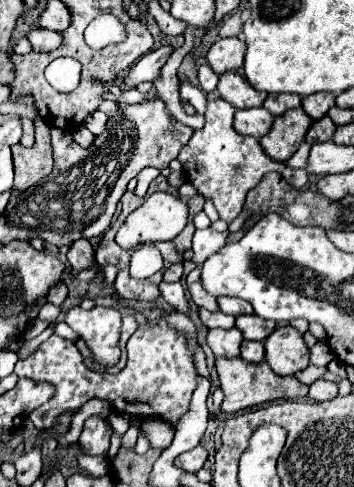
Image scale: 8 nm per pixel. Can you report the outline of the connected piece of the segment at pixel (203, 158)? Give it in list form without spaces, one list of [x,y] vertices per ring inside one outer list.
[[[222,98],[208,102],[208,110],[204,114],[206,116],[204,128],[194,130],[192,140],[182,148],[182,152],[178,156],[178,160],[184,164],[186,178],[198,188],[198,192],[204,198],[210,198],[214,202],[214,208],[218,210],[220,218],[226,220],[228,224],[240,214],[248,190],[254,188],[262,180],[264,174],[278,172],[296,190],[300,190],[308,182],[308,174],[304,170],[294,170],[282,162],[270,160],[262,152],[262,148],[254,136],[238,134],[232,128],[234,112],[236,112],[236,108]]]

